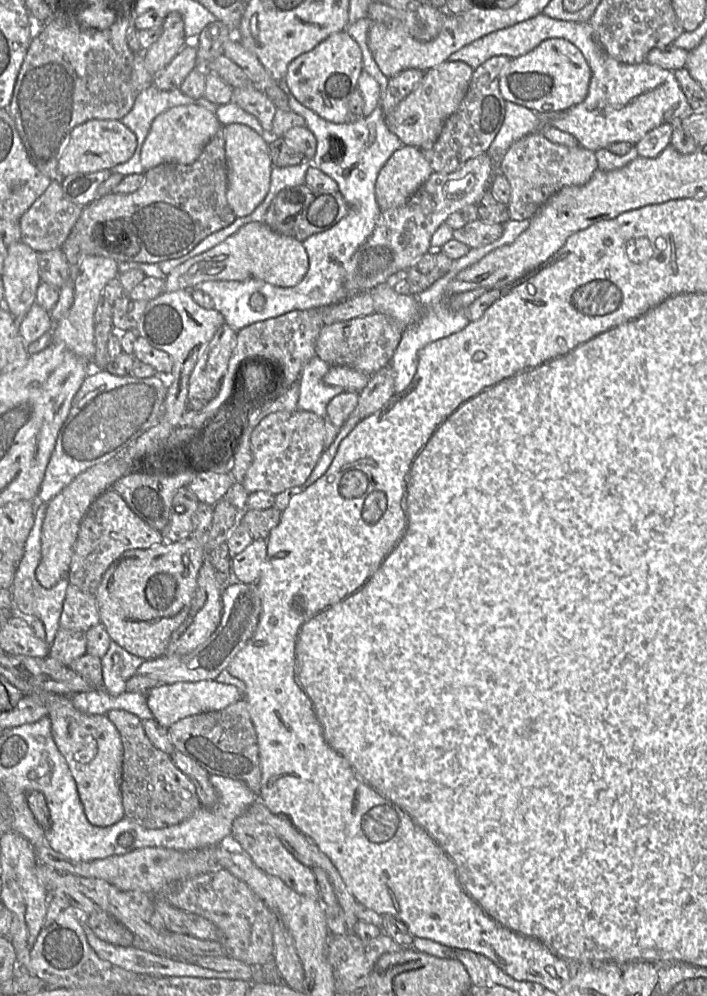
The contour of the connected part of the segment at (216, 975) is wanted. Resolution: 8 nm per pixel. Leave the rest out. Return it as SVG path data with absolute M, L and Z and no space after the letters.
M84 916L83 918L83 929L88 944L101 960L107 961L129 972L152 975L152 976L162 976L167 978L194 977L194 978L204 978L204 979L231 979L231 980L242 979L241 974L234 974L233 972L217 972L214 970L200 967L193 963L188 963L182 960L172 959L164 955L140 950L135 948L133 945L129 947L120 947L104 942L100 940L89 928L87 924L87 916Z

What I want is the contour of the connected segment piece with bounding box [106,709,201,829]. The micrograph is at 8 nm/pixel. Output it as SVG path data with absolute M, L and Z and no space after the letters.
M113 709L110 710L106 716L119 731L123 745L120 790L125 816L147 829L166 828L190 818L201 807L195 786L190 779L175 766L168 754L159 750L151 743L145 734L142 720L125 710Z

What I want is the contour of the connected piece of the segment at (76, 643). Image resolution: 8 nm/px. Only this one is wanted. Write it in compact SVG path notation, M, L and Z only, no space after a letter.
M59 628L53 643L50 645L49 656L69 667L74 660L87 653L86 648L85 632Z

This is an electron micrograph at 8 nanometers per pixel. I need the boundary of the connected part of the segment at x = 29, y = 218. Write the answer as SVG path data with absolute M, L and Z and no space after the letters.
M52 181L45 192L20 218L21 242L37 253L61 248L79 219L83 208L65 198L61 182Z

